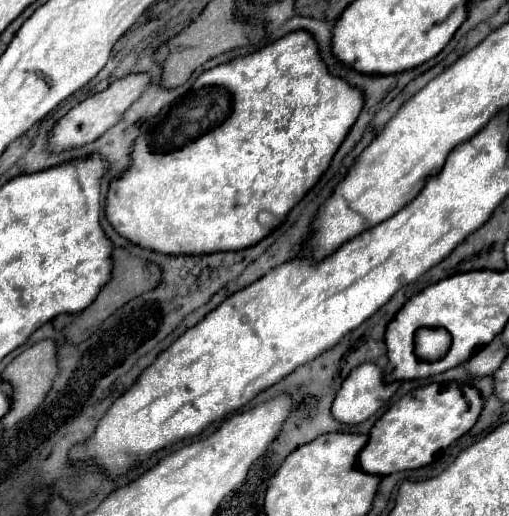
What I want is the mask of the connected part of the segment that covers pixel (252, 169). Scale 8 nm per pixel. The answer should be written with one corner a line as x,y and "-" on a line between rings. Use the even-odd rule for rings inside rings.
293,31
255,53
237,57
229,63
217,65
201,73
189,93
185,93
183,97
173,101
173,105
163,109
163,113
157,117
157,123
149,125
149,129
135,141
131,153
133,167
111,185
111,191
107,195
107,219
111,221
111,225
115,225
115,229
123,237
131,239
133,243
145,249
153,249
159,253
195,255
195,253
215,253
215,251
237,251
255,245
257,241
267,237
285,219
285,215
303,199
303,195
319,181
323,171
329,167
335,151
343,143
345,135
357,121
361,109
363,109
363,95
359,95
359,91
355,91
355,87
351,87
351,83
347,83
345,79
331,75
319,53
315,37
309,31
-
261,213
265,213
267,217
265,221
261,219

